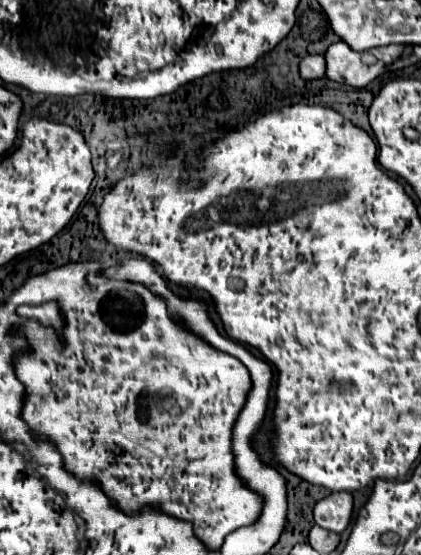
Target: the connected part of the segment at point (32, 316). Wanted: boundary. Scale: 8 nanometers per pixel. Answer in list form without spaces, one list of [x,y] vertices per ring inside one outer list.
[[[45,302],[45,304],[39,304],[39,306],[19,306],[17,308],[17,316],[25,316],[29,320],[35,320],[43,326],[51,326],[57,330],[57,334],[61,334],[63,326],[65,326],[65,316],[61,314],[61,308],[57,302]]]

